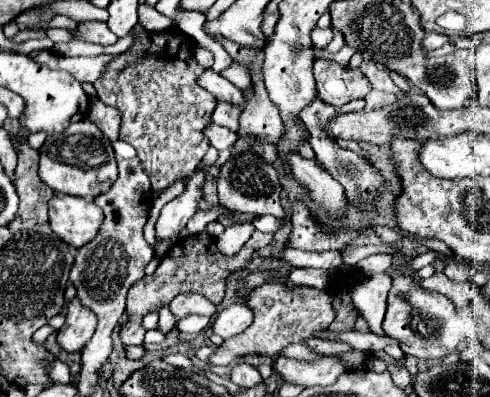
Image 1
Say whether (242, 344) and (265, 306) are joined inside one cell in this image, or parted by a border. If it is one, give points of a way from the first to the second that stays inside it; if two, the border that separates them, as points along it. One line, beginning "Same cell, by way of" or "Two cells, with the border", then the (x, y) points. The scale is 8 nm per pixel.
Same cell, by way of (245, 342)

